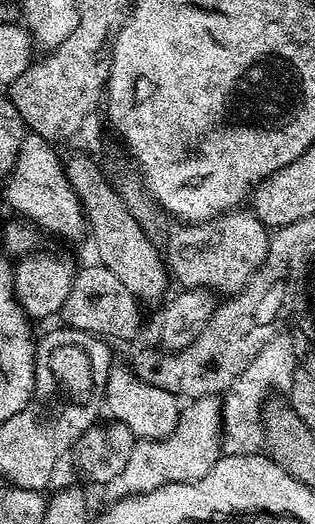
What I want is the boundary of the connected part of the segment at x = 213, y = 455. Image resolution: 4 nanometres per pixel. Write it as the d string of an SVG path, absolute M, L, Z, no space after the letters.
M217 397L193 398L183 406L179 423L169 437L162 440L141 438L134 444L128 462L123 470L110 481L101 484L105 502L120 501L124 497L133 497L149 493L160 486L172 482L190 482L204 478L222 456L222 408Z

